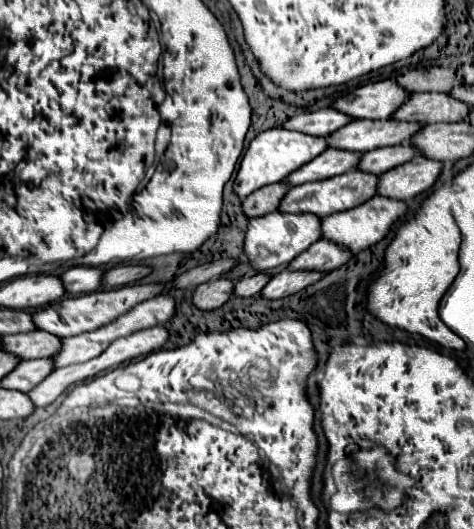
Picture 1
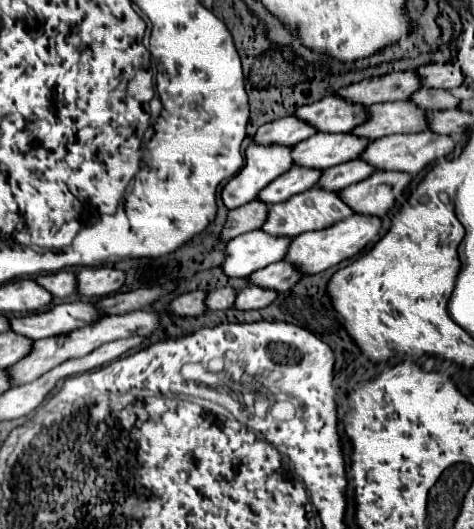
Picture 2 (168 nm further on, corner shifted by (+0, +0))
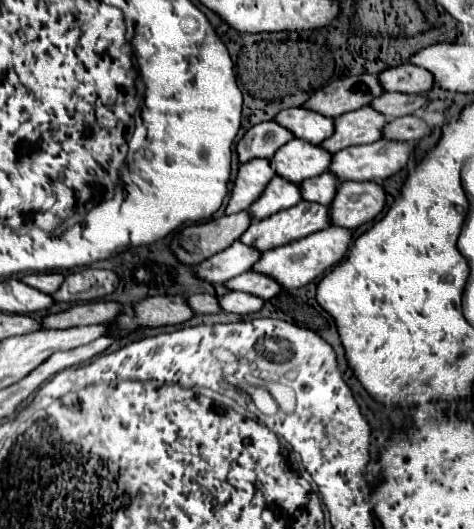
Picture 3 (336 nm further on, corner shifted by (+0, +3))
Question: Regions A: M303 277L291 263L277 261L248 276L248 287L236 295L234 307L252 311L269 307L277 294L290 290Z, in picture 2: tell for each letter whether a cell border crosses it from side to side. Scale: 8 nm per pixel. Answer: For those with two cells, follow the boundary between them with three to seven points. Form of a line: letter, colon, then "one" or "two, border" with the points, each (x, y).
A: two, border (250, 285), (255, 284), (277, 293)

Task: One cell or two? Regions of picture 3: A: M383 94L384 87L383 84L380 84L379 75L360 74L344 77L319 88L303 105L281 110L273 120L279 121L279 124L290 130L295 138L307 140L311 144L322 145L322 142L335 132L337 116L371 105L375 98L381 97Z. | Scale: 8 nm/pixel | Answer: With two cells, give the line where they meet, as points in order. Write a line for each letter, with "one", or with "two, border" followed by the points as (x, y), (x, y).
A: two, border (302, 106), (319, 113), (335, 118)

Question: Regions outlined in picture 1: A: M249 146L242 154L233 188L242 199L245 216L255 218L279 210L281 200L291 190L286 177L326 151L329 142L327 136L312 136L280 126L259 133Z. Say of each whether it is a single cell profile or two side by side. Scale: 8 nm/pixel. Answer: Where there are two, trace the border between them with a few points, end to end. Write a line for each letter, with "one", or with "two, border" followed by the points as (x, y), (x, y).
A: two, border (284, 180), (264, 184), (242, 200)

